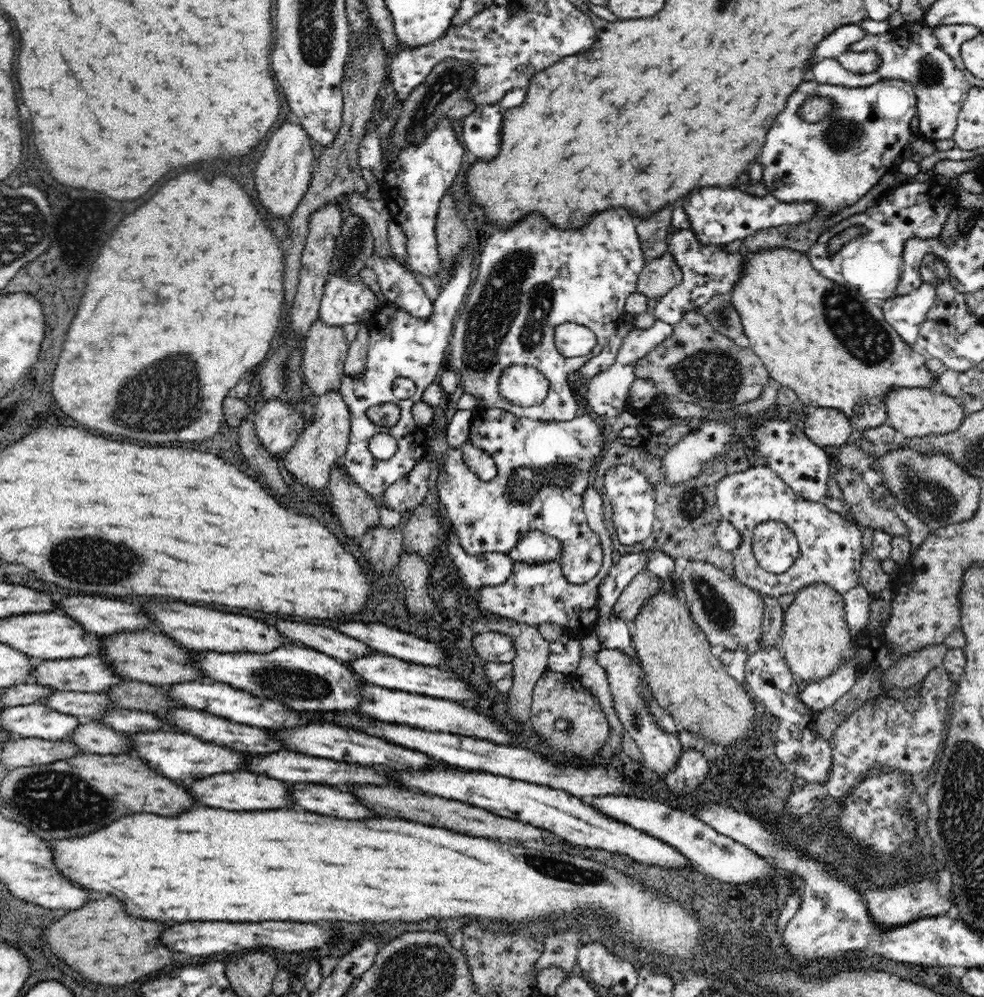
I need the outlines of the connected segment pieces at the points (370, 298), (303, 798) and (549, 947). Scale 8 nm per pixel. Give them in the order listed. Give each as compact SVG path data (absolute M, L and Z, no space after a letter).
M334 274L328 277L321 298L319 318L328 326L341 326L362 321L366 310L380 308L377 295L359 276Z
M294 784L292 786L294 802L310 812L326 814L334 818L354 820L354 818L376 818L372 810L368 810L354 794L334 790L330 786L314 786L314 784Z
M566 930L566 932L556 932L554 936L550 936L544 942L543 953L538 958L538 962L534 964L532 971L538 974L542 969L548 966L559 966L563 968L566 976L576 975L576 962L578 942L580 942L582 932L574 932L574 930Z

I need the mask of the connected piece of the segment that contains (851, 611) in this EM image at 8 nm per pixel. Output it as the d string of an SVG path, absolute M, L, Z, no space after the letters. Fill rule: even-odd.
M860 584L843 594L845 602L845 619L852 634L865 632L870 624L870 602L872 596Z

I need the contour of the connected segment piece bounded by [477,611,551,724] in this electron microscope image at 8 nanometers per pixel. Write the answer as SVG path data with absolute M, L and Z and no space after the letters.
M482 611L478 613L477 620L483 622L490 631L508 635L512 639L512 642L515 643L515 657L511 662L513 666L513 673L511 674L513 685L507 693L507 706L509 707L507 712L510 714L511 718L515 718L520 724L528 724L531 718L533 688L538 678L548 669L547 662L549 659L549 644L551 642L546 641L542 637L537 627L524 622L502 619L490 613L482 613Z

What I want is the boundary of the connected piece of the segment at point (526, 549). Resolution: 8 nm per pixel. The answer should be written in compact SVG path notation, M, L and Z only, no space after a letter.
M540 531L526 532L508 554L515 562L542 564L557 562L560 556L560 541Z

